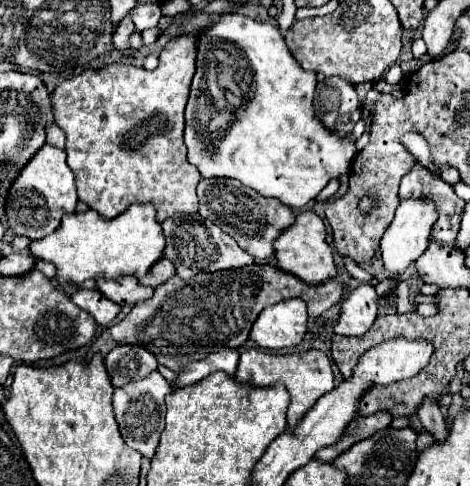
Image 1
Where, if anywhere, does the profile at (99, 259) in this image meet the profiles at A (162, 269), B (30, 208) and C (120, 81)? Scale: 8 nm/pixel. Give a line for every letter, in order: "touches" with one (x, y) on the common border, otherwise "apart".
A: touches (150, 267)
B: touches (56, 228)
C: touches (126, 209)

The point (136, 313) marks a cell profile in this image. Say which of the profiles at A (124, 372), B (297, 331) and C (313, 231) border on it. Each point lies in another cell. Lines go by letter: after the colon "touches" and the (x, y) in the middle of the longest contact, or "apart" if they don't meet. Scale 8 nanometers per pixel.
A: touches (136, 345)
B: touches (276, 304)
C: touches (300, 279)

